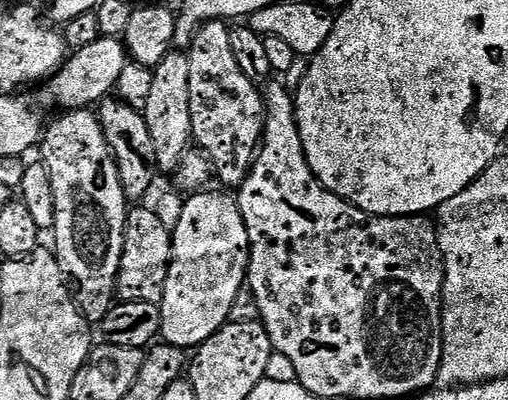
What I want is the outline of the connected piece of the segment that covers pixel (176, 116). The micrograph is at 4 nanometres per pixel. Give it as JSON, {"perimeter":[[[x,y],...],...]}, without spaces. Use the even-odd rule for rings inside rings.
{"perimeter":[[[173,52],[159,59],[155,63],[152,75],[154,84],[150,88],[150,96],[146,100],[146,108],[142,113],[146,120],[146,128],[150,128],[150,136],[154,136],[157,167],[161,171],[175,172],[179,169],[185,154],[189,153],[190,143],[193,141],[192,117],[190,116],[192,73],[187,53]]]}

